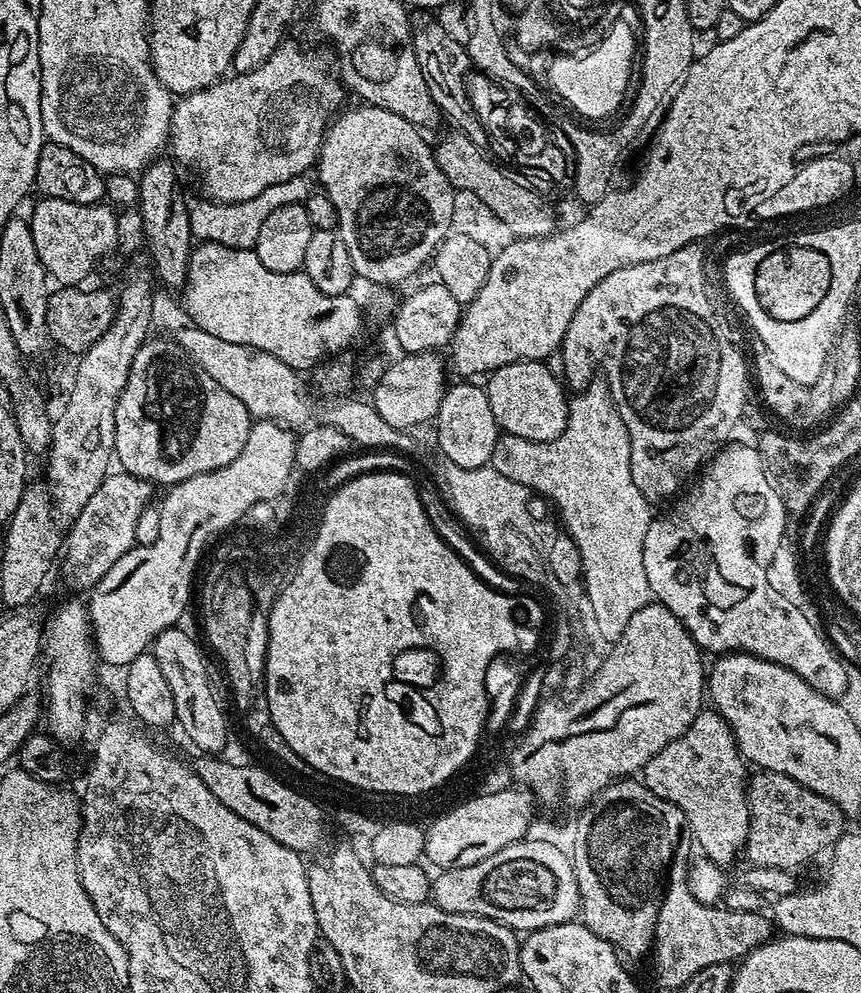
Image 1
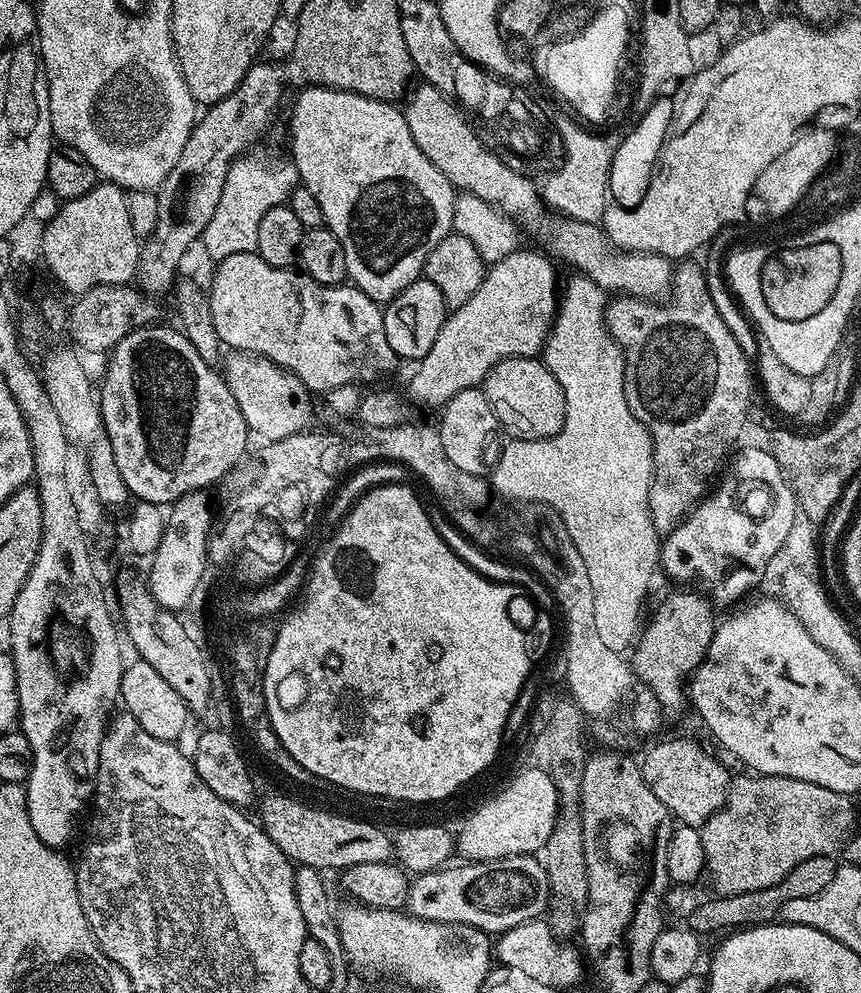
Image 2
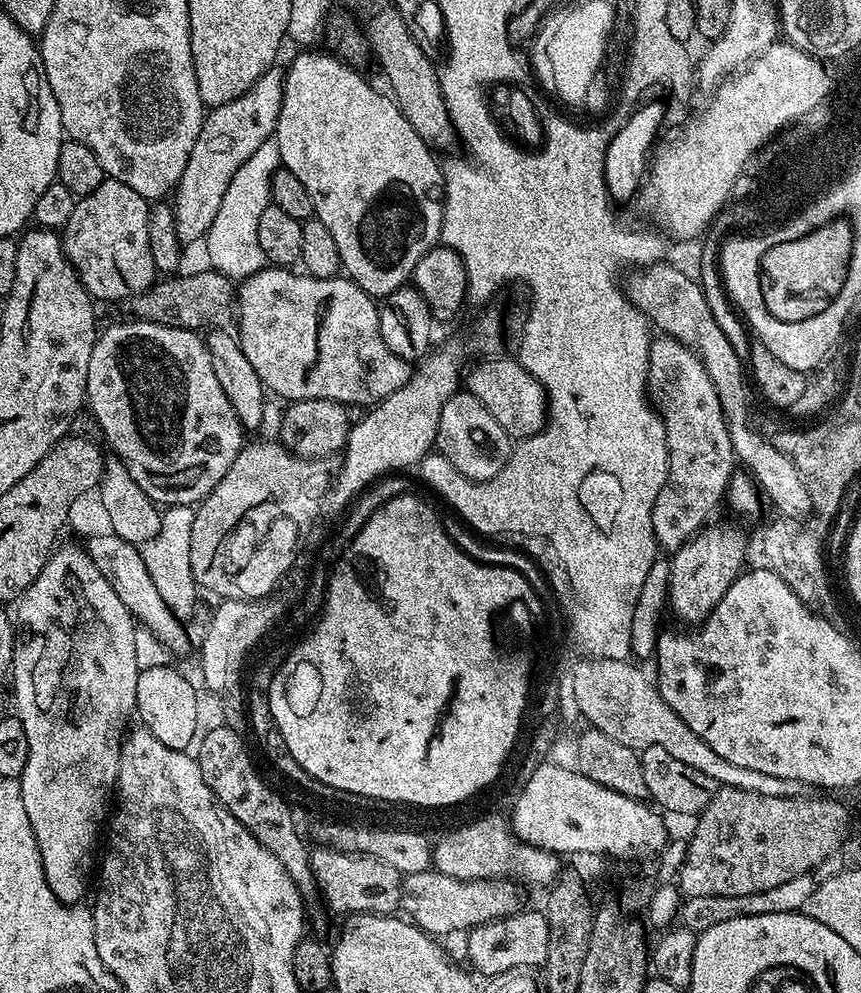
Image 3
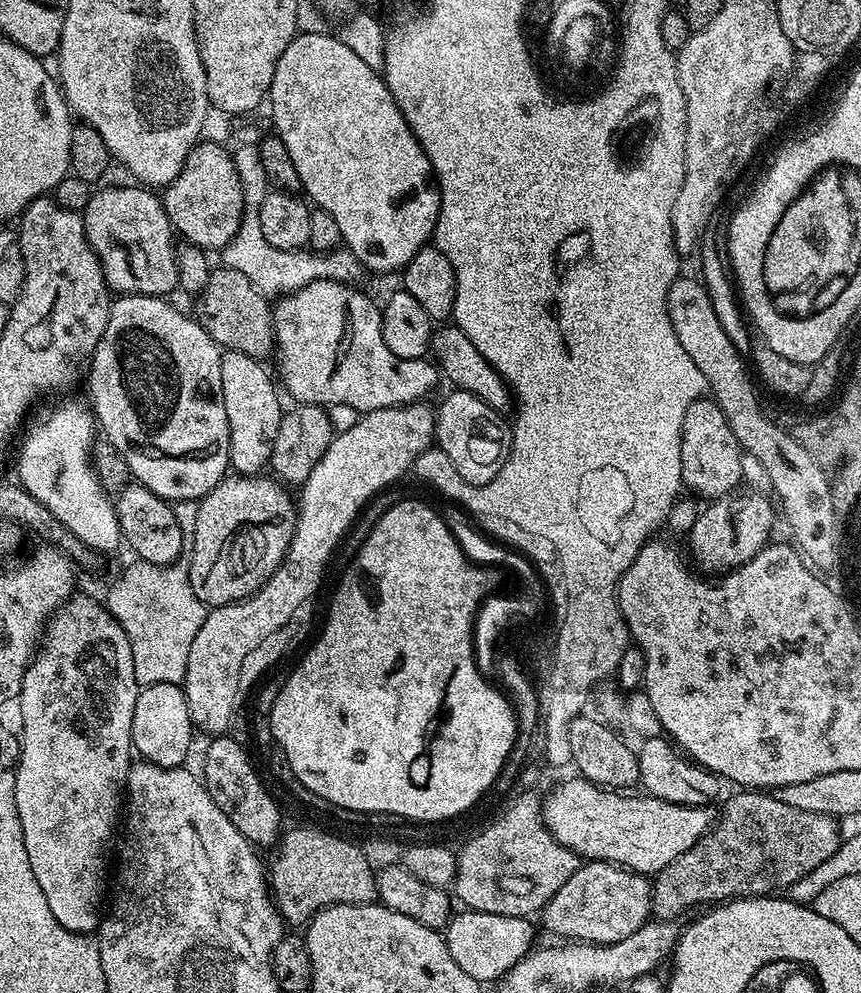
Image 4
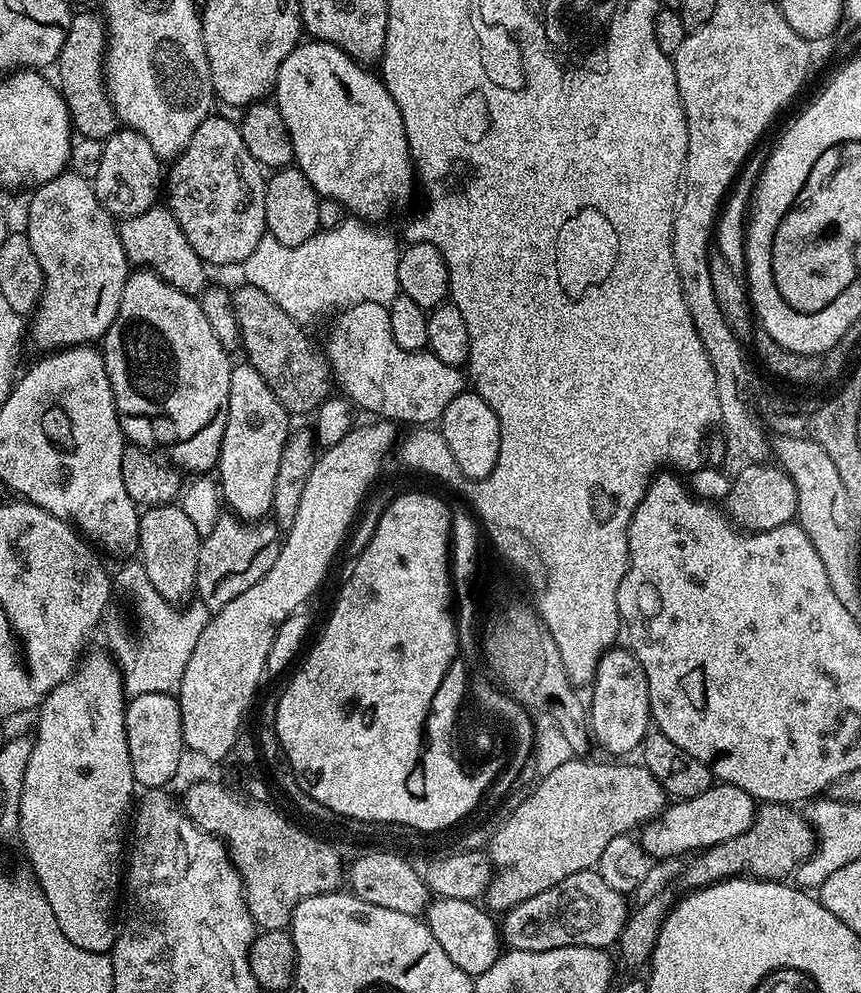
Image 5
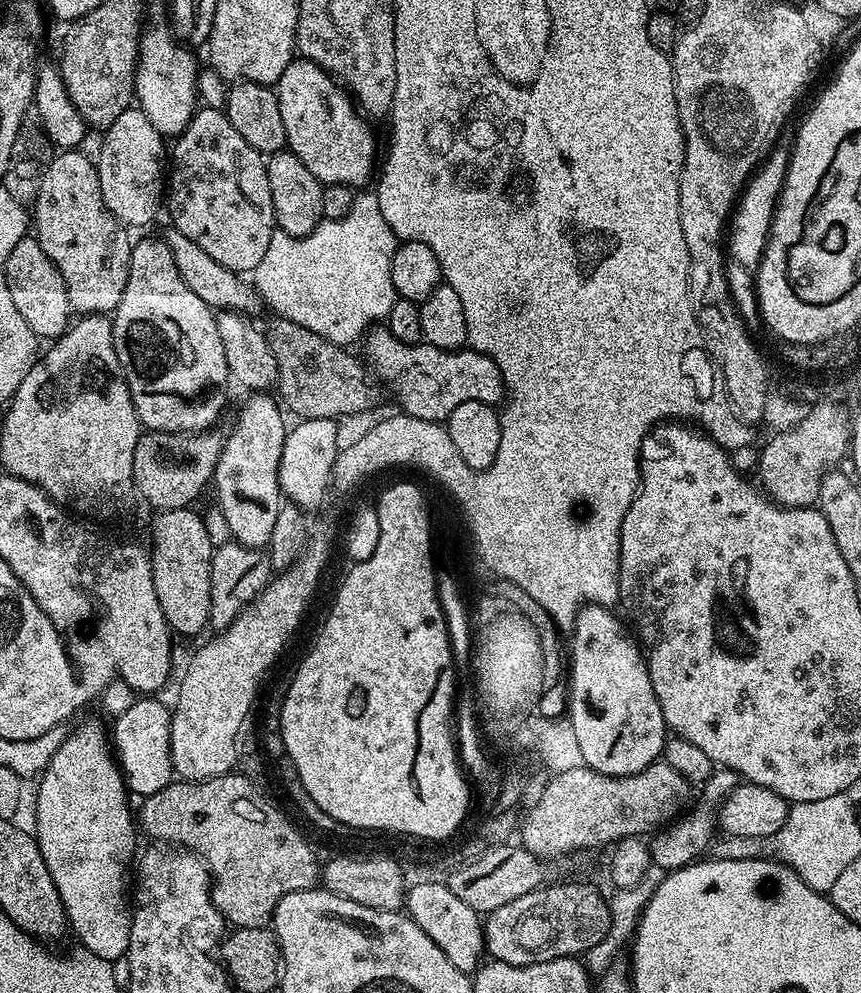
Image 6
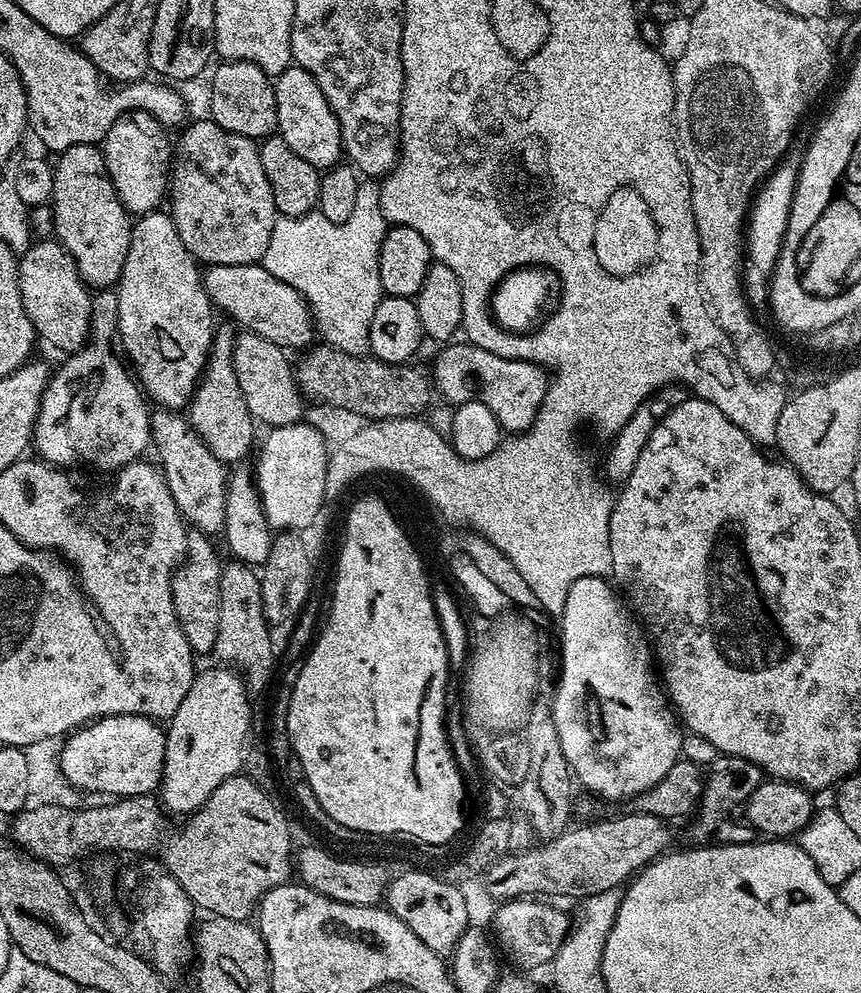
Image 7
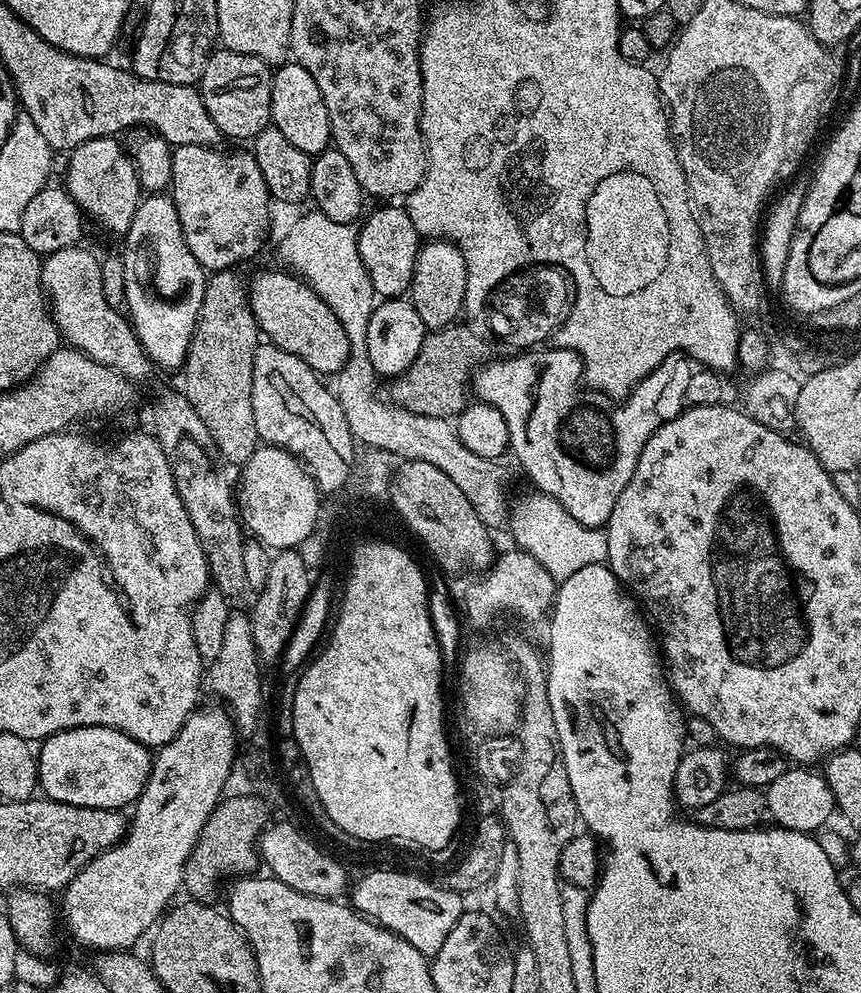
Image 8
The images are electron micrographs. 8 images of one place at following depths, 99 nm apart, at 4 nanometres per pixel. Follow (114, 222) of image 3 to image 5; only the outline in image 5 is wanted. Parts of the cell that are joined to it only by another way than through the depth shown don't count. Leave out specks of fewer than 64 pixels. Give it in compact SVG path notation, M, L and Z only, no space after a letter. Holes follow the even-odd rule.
M153 206L137 216L121 219L118 231L122 246L128 255L129 265L158 273L167 284L182 290L188 296L199 297L204 291L209 283L209 269L204 260L198 258L198 254L194 254L194 246L186 242L186 234L182 234L182 226L178 226L178 222L167 207Z

